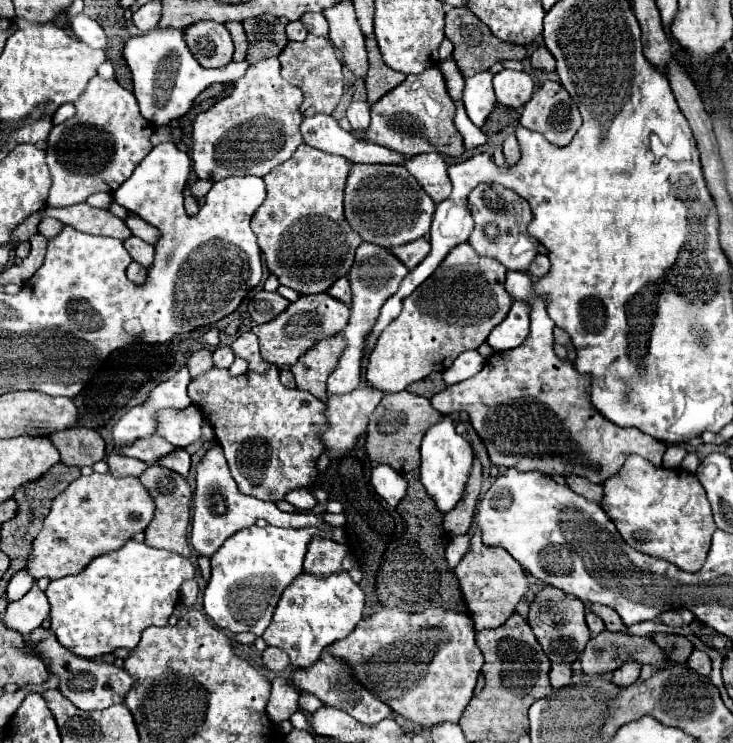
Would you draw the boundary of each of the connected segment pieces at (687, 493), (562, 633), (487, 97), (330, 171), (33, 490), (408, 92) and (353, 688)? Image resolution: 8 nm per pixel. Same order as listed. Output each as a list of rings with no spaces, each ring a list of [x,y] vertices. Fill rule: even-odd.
[[[633,454],[619,474],[603,484],[603,490],[605,498],[601,506],[631,548],[669,560],[687,572],[701,570],[711,546],[711,534],[717,526],[705,490],[693,474],[687,474],[685,470],[655,468],[645,458]]]
[[[545,586],[533,600],[529,618],[529,626],[533,628],[533,634],[537,636],[539,644],[543,646],[543,652],[551,662],[575,662],[579,660],[585,644],[591,638],[591,632],[585,624],[585,604],[565,592],[561,592],[555,586]]]
[[[479,72],[465,80],[463,104],[469,120],[479,128],[483,126],[485,118],[497,104],[491,78],[493,78],[491,72]]]
[[[301,144],[293,158],[263,176],[267,198],[253,214],[251,228],[259,238],[269,272],[299,294],[327,292],[337,278],[349,272],[355,250],[363,242],[343,216],[343,188],[349,166],[347,158]]]
[[[55,464],[55,468],[49,468],[49,472],[45,472],[45,476],[41,476],[37,480],[31,480],[29,484],[23,484],[21,488],[17,488],[17,492],[13,496],[17,500],[17,516],[13,520],[7,520],[5,524],[1,524],[1,550],[11,558],[11,566],[5,572],[7,578],[11,578],[15,572],[19,572],[25,566],[27,556],[31,552],[31,542],[39,534],[39,530],[43,526],[43,518],[49,514],[53,498],[59,496],[79,476],[81,476],[79,468],[65,466],[65,464]]]
[[[433,66],[419,76],[409,74],[401,86],[395,86],[381,100],[377,100],[371,106],[371,124],[367,130],[359,134],[359,138],[407,154],[407,158],[427,152],[461,156],[463,142],[461,134],[453,126],[453,114],[455,114],[455,102],[447,94],[441,70]]]
[[[323,652],[323,656],[311,666],[311,668],[303,668],[303,670],[295,670],[293,672],[293,684],[299,690],[305,690],[309,694],[315,694],[319,700],[323,700],[327,706],[333,706],[337,710],[347,712],[349,716],[353,716],[359,722],[365,722],[369,726],[381,722],[385,716],[393,716],[393,710],[383,704],[379,698],[375,698],[371,692],[367,692],[357,680],[353,680],[353,676],[349,676],[349,668],[345,668],[345,664],[341,664],[341,660],[333,658],[331,654]]]

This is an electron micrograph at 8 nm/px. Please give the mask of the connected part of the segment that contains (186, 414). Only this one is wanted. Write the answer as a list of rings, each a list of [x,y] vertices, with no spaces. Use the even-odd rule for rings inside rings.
[[[191,404],[181,412],[161,412],[157,416],[157,434],[171,444],[195,444],[203,438],[201,412]]]

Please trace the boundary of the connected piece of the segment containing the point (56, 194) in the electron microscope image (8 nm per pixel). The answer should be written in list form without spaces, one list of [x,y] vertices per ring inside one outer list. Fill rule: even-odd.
[[[95,76],[87,90],[81,94],[79,100],[73,102],[77,108],[77,114],[61,124],[57,124],[49,138],[47,138],[47,166],[51,170],[51,190],[47,196],[47,204],[51,208],[61,208],[61,206],[71,206],[85,202],[87,196],[95,192],[107,192],[113,194],[139,166],[139,162],[151,152],[151,134],[155,132],[155,124],[145,120],[139,112],[139,104],[131,92],[127,92],[123,86],[117,84],[117,80],[103,80]]]

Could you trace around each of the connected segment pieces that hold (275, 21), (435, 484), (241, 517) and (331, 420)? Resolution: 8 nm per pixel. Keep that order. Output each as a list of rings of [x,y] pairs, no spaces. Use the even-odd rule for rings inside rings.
[[[257,16],[245,20],[243,26],[249,40],[249,50],[245,58],[249,64],[255,64],[269,56],[279,56],[289,42],[285,36],[285,26],[287,26],[285,18]]]
[[[443,416],[443,420],[435,424],[431,432],[423,436],[420,480],[427,494],[435,500],[439,510],[452,510],[453,502],[458,502],[463,498],[473,460],[474,453],[471,444],[455,432],[455,426],[449,416]]]
[[[221,446],[209,450],[197,466],[197,490],[193,502],[195,512],[193,512],[191,544],[199,556],[207,558],[213,556],[229,536],[233,536],[243,528],[253,526],[259,518],[263,518],[263,508],[273,508],[273,502],[261,502],[253,496],[245,496],[239,492],[235,480],[229,474]]]
[[[365,386],[365,388],[357,388],[349,394],[341,394],[341,396],[327,396],[325,400],[325,418],[327,418],[327,432],[321,434],[321,444],[325,448],[325,454],[333,458],[341,458],[345,452],[353,450],[357,440],[367,432],[367,426],[369,426],[369,416],[373,414],[373,410],[377,408],[377,404],[381,402],[383,398],[383,392],[381,390],[375,390],[371,386]]]

